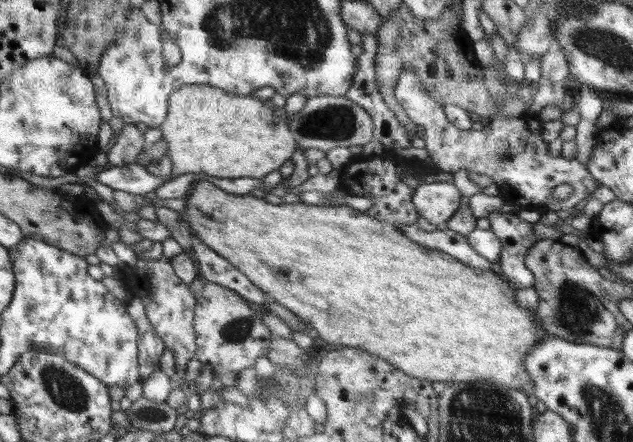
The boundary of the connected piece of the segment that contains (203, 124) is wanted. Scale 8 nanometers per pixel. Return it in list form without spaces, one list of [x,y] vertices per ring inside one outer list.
[[[206,83],[182,86],[171,93],[168,113],[159,125],[161,139],[167,143],[167,155],[172,161],[174,177],[184,173],[208,173],[222,179],[255,177],[262,178],[278,170],[295,151],[297,141],[288,127],[290,117],[284,108],[275,107],[271,99],[260,101],[252,96],[231,95]]]

